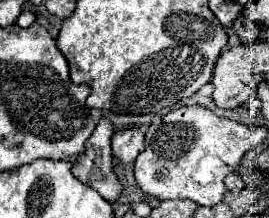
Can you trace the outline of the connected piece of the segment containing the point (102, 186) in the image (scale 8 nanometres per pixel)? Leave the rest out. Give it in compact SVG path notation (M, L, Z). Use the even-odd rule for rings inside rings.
M100 118L96 130L86 140L84 154L78 154L72 162L72 174L80 176L84 184L96 188L108 202L120 198L122 184L112 170L112 152L110 152L112 124L106 118Z

